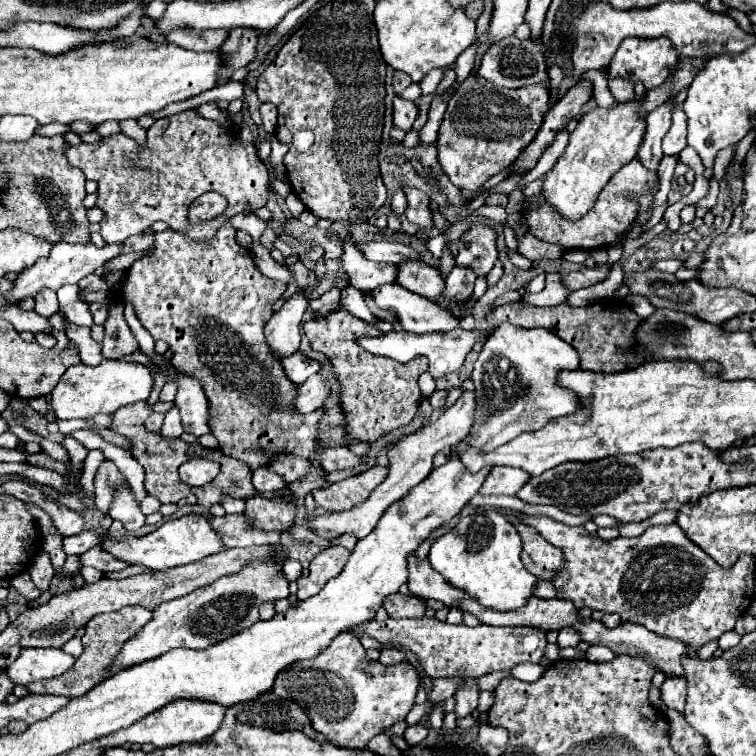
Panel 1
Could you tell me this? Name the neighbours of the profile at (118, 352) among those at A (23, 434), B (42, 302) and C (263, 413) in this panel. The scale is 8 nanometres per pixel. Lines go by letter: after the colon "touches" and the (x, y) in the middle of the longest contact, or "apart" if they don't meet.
A: apart
B: apart
C: touches (118, 302)

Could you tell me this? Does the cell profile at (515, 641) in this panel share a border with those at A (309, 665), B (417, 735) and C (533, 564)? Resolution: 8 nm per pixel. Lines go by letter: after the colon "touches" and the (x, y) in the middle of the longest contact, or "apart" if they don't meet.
A: touches (353, 634)
B: apart
C: apart

